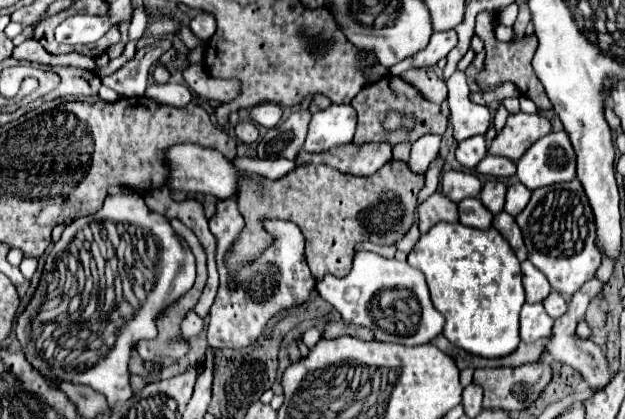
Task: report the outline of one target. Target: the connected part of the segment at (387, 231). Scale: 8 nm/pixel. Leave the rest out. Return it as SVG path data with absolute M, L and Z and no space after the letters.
M390 161L372 177L348 177L330 165L300 165L276 181L240 171L236 201L246 219L246 227L234 241L232 253L224 259L228 273L234 275L256 259L256 239L262 239L266 233L262 219L272 217L290 219L300 225L306 237L306 261L316 281L328 273L346 277L352 267L356 243L372 241L378 245L394 245L406 235L414 223L416 197L422 187L424 177L414 175L402 161Z

